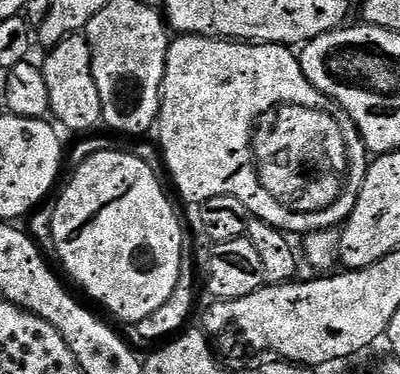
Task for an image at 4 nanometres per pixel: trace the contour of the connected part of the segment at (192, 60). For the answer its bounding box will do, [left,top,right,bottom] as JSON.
[158,35,332,231]

